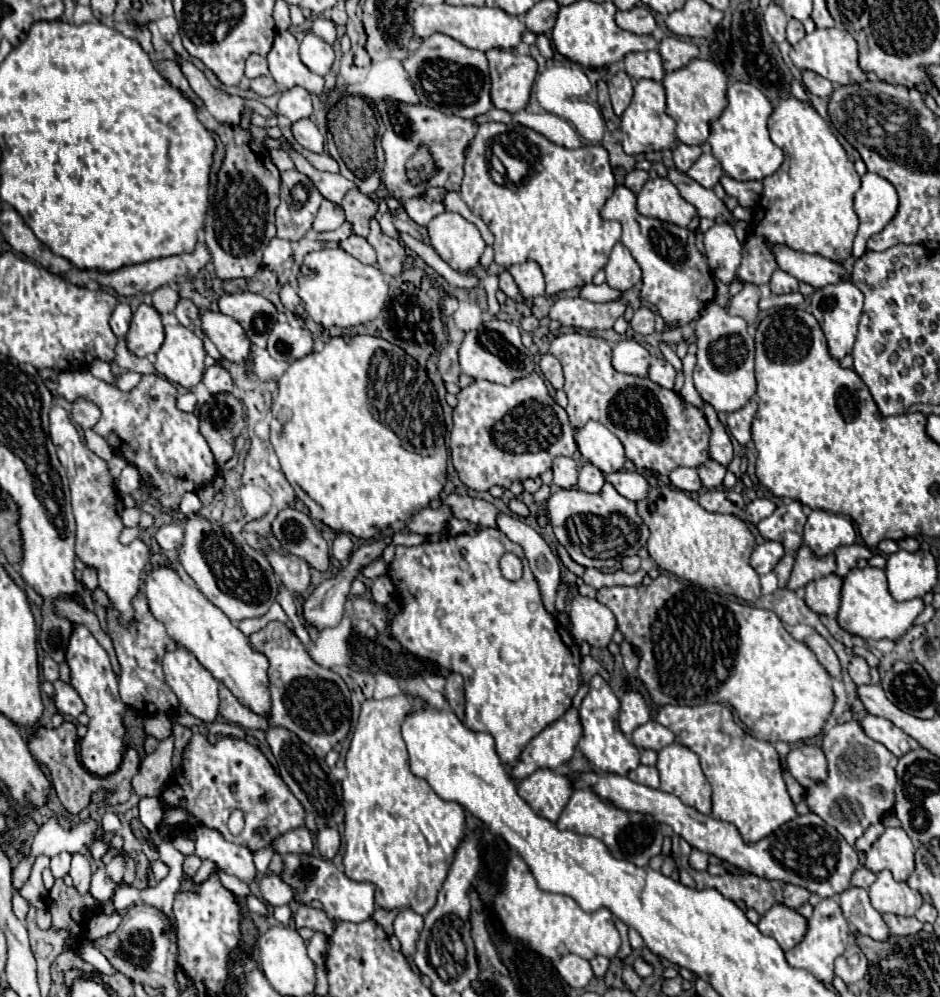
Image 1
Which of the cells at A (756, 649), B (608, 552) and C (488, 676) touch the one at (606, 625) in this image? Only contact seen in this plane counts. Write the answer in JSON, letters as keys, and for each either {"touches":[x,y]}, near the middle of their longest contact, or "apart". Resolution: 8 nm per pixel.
{"A":{"touches":[609,609]},"B":"apart","C":{"touches":[572,638]}}

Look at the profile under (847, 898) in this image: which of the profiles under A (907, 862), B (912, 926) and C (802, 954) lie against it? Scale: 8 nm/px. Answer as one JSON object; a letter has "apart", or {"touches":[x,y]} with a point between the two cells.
{"A":"apart","B":{"touches":[885,924]},"C":{"touches":[843,913]}}

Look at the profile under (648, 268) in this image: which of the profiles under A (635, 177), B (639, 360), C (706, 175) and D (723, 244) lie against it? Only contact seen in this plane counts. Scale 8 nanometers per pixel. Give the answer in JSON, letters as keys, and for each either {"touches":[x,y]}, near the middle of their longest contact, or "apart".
{"A":{"touches":[630,189]},"B":"apart","C":"apart","D":{"touches":[709,266]}}

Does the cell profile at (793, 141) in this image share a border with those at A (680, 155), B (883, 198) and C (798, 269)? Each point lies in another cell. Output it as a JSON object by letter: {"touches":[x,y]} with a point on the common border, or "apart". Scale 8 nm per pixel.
{"A":"apart","B":{"touches":[856,214]},"C":{"touches":[799,251]}}

